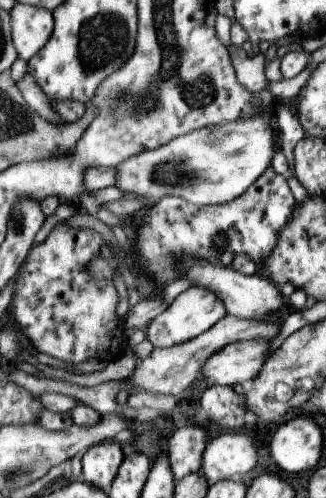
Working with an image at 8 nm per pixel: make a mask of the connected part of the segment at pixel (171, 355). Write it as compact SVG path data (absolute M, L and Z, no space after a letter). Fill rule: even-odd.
M227 313L225 318L219 320L217 324L193 340L175 344L169 348L154 348L152 353L144 358L133 372L122 381L129 383L137 390L178 397L183 390L187 390L195 380L200 378L203 364L228 344L239 342L239 340L257 340L257 338L270 342L278 336L279 332L279 326L273 322L243 320Z

